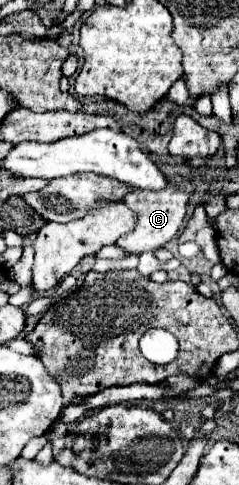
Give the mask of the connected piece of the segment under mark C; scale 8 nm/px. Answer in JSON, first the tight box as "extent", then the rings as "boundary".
{"extent":[116,177,194,253],"boundary":[[[174,177],[170,179],[170,187],[164,187],[162,191],[142,191],[138,187],[132,189],[132,193],[126,195],[126,205],[138,213],[138,223],[136,229],[126,233],[116,241],[124,251],[128,253],[144,253],[144,251],[154,251],[158,247],[164,247],[170,239],[174,239],[184,225],[184,215],[186,215],[186,205],[190,195],[194,193],[194,183],[190,179],[184,179],[182,183],[176,183]]]}

